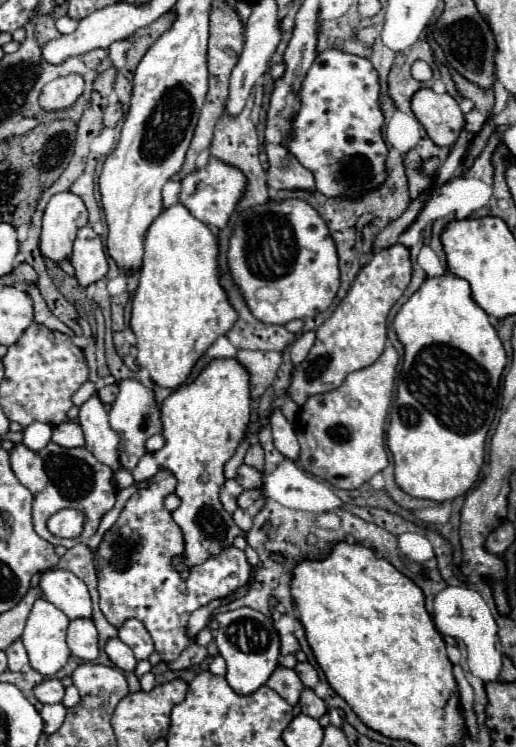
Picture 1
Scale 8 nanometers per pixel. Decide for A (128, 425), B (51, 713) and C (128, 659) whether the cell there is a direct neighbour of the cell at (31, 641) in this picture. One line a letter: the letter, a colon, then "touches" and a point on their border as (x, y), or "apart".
A: apart
B: apart
C: apart

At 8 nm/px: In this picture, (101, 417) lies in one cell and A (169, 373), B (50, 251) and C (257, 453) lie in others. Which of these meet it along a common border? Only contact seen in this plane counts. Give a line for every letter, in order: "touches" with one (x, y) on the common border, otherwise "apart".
A: apart
B: apart
C: apart

